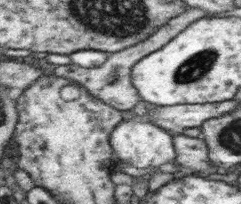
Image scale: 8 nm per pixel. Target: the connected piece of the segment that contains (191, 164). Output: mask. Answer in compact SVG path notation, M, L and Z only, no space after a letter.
M180 134L173 136L172 142L177 156L175 162L180 165L179 169L198 175L211 165L211 160L208 158L208 146L201 137L193 139L193 137Z

